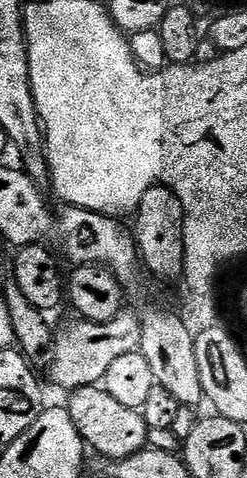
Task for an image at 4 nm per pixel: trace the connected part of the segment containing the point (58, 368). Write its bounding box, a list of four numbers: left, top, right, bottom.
[47,309,142,393]

